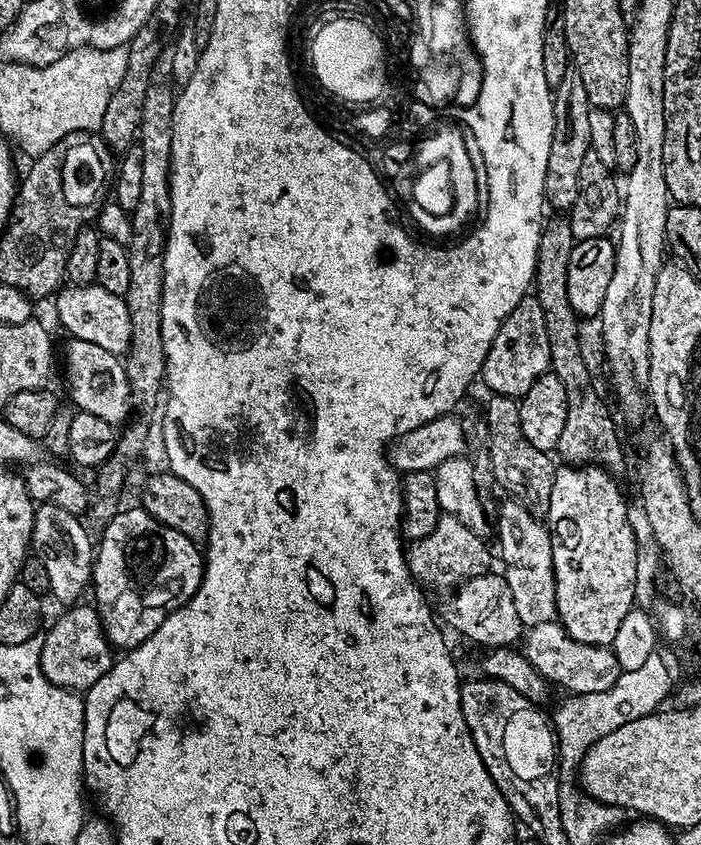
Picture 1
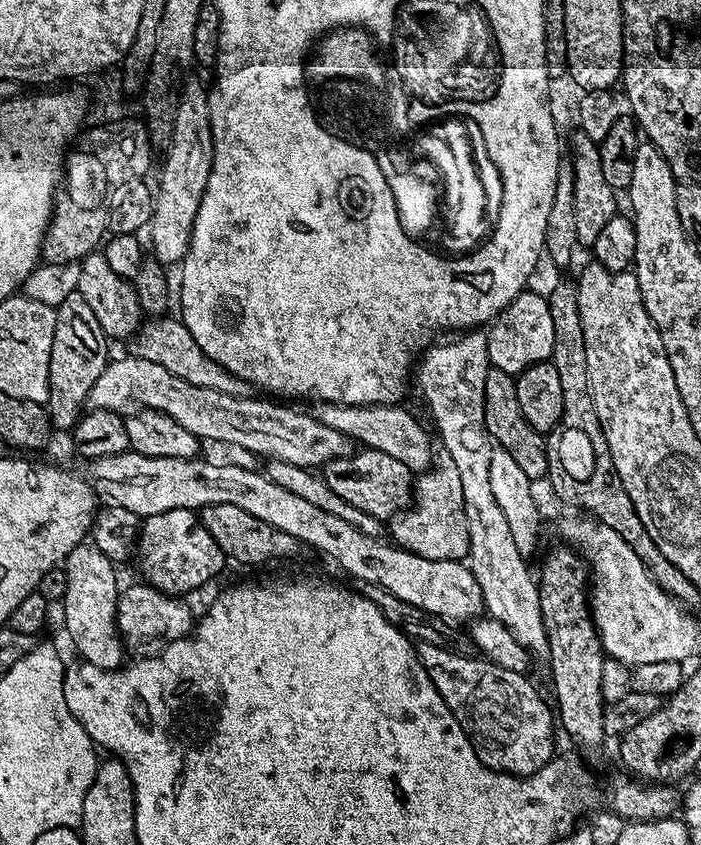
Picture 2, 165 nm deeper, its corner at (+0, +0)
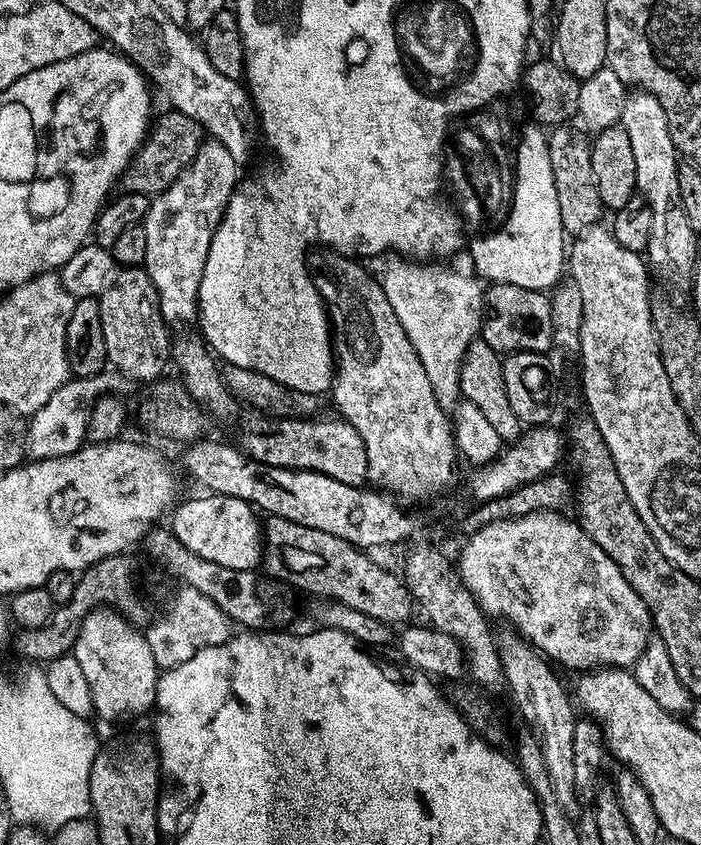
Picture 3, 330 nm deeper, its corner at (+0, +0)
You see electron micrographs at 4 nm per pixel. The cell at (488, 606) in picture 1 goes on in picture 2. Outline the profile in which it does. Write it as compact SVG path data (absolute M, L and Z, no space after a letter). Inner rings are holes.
M126 451L117 456L98 456L91 461L86 471L93 489L105 501L122 506L138 517L162 514L166 510L191 508L199 510L211 504L228 503L262 518L279 532L290 534L301 545L317 548L329 556L344 572L349 572L356 582L365 580L390 590L402 602L422 606L430 614L449 622L465 620L471 622L484 612L482 590L468 569L467 563L458 560L431 560L406 551L395 543L383 544L383 539L367 537L360 529L320 510L313 503L282 486L275 485L263 471L251 472L240 464L211 464L208 460L193 458L150 458L146 454Z

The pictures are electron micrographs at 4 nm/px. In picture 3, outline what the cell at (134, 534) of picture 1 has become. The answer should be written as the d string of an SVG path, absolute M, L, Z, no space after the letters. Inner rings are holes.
M200 495L204 496L196 496L185 504L177 503L171 513L170 527L178 542L182 542L186 550L194 550L198 558L206 558L206 562L218 562L218 566L230 566L230 570L251 572L259 569L262 564L262 524L256 521L257 513L252 505L233 496Z

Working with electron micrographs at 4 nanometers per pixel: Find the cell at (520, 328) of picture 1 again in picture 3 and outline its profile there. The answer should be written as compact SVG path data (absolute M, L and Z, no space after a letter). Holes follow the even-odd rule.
M492 284L484 293L486 315L482 329L484 339L495 352L547 353L553 347L550 326L551 299L543 291L535 292L513 284Z

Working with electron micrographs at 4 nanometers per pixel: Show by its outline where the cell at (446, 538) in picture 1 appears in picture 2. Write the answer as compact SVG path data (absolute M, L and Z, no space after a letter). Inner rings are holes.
M447 454L438 463L421 472L414 480L414 495L410 507L396 513L390 521L391 539L408 552L431 560L463 561L468 555L470 534L466 530L466 510L462 502L462 478Z

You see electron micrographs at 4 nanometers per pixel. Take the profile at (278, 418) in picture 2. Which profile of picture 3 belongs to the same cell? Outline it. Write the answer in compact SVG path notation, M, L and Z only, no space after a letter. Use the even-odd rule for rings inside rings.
M105 370L96 376L69 378L62 387L54 390L54 394L50 394L46 406L31 413L26 424L27 455L36 462L49 460L55 456L69 456L78 447L76 432L84 434L88 431L88 413L92 411L96 401L109 394L124 394L128 387L129 381L115 370Z

